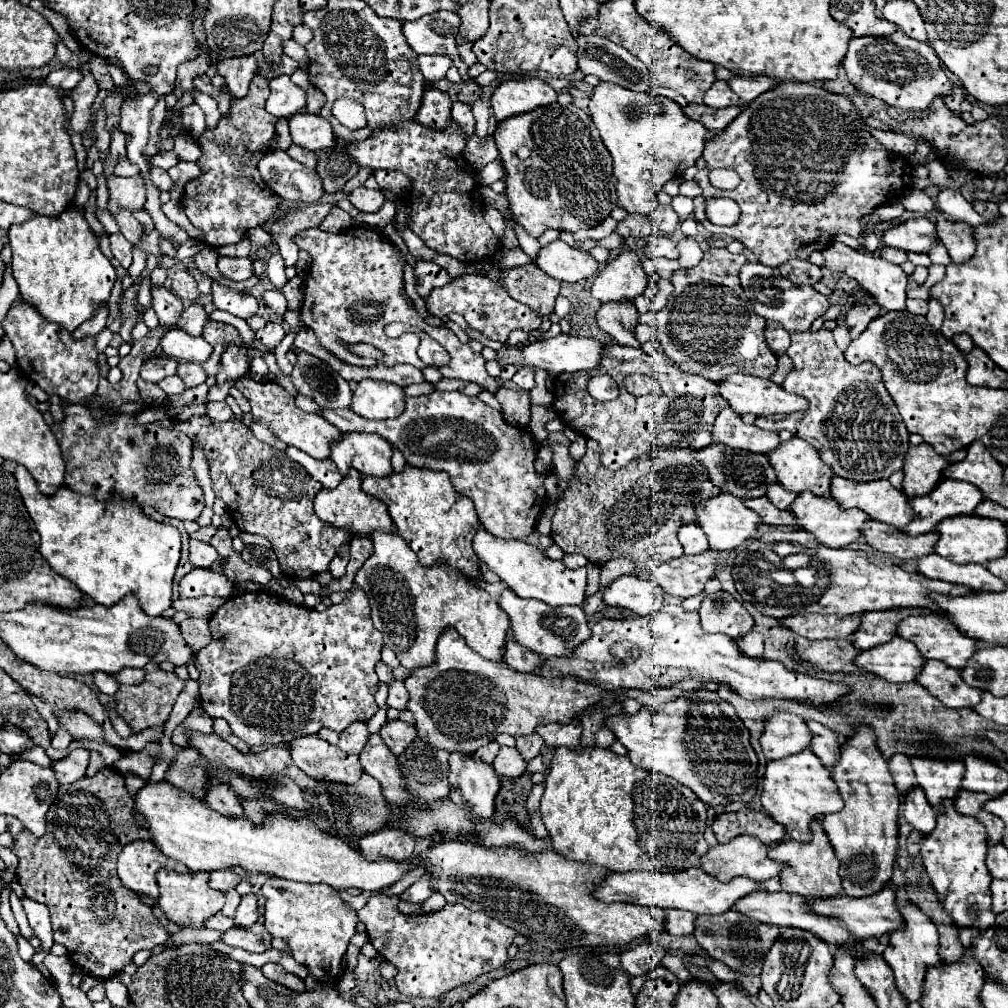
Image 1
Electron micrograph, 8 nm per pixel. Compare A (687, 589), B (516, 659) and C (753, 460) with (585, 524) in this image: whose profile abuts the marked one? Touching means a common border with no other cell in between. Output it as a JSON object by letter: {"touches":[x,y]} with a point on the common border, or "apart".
{"A":{"touches":[663,562]},"B":"apart","C":{"touches":[705,473]}}

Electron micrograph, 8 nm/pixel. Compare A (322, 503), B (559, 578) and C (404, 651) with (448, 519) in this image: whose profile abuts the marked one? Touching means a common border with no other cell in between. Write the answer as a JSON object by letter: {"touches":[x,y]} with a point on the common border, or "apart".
{"A":{"touches":[378,500]},"B":{"touches":[472,544]},"C":{"touches":[434,565]}}

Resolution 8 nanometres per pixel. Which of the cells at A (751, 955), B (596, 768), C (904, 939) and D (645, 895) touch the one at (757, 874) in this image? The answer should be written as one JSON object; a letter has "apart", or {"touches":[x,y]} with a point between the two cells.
{"A":"apart","B":{"touches":[703,855]},"C":"apart","D":{"touches":[730,879]}}

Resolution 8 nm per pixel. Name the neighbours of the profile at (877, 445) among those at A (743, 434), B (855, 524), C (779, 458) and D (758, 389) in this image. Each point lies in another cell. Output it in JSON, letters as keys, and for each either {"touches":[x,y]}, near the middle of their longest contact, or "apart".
{"A":{"touches":[765,429]},"B":"apart","C":{"touches":[817,453]},"D":{"touches":[798,396]}}

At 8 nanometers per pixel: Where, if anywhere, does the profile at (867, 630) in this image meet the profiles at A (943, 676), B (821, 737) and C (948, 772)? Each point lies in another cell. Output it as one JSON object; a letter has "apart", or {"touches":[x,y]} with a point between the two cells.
{"A":"apart","B":"apart","C":"apart"}

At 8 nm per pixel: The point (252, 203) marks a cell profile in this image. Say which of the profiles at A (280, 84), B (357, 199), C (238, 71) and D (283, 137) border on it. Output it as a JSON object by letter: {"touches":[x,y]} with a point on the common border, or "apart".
{"A":{"touches":[265,102]},"B":"apart","C":{"touches":[247,91]},"D":{"touches":[273,134]}}

